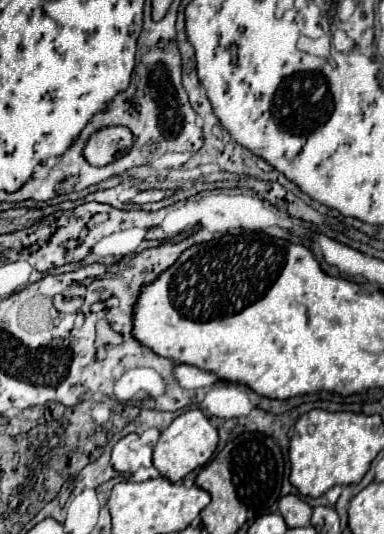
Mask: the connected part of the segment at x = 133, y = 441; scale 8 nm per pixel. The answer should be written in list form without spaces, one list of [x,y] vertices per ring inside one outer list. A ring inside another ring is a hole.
[[[137,434],[123,436],[111,452],[111,464],[123,474],[133,474],[139,468],[151,466],[151,446],[143,444]]]

